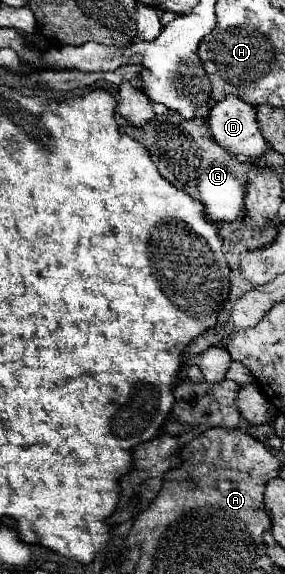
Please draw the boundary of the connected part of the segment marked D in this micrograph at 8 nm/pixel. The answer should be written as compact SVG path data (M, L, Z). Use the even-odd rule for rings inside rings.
M228 96L226 100L218 102L212 110L210 110L210 118L208 118L208 124L210 124L210 132L212 132L212 138L224 148L228 150L232 156L246 156L246 158L254 158L254 156L260 156L268 144L264 144L264 138L262 138L262 132L258 128L258 122L256 122L256 108L244 100L240 100L238 96Z

